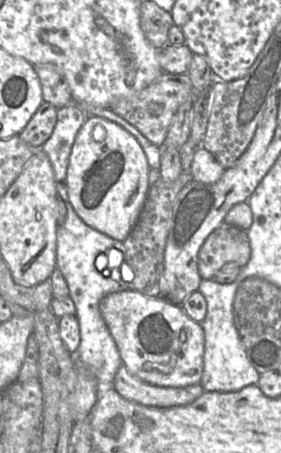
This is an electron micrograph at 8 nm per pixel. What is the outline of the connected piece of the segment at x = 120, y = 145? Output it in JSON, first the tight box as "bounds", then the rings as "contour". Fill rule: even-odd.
{"bounds":[65,116,149,242],"contour":[[[87,116],[69,157],[65,178],[69,201],[85,224],[124,242],[147,198],[149,171],[145,152],[131,133],[110,120]]]}

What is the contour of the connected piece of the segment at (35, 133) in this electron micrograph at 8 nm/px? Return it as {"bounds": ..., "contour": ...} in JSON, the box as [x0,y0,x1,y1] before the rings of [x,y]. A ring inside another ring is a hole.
{"bounds":[19,100,57,148],"contour":[[[43,100],[19,137],[33,148],[41,148],[50,138],[57,121],[57,108]]]}

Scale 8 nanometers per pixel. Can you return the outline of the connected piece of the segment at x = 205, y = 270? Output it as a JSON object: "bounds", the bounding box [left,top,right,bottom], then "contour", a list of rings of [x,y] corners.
{"bounds":[198,222,251,280],"contour":[[[223,222],[204,241],[198,253],[198,271],[202,279],[211,280],[228,262],[244,267],[251,248],[247,232]]]}

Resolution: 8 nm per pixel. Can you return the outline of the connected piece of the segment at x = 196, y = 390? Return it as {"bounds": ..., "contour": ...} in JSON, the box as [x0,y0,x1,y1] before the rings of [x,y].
{"bounds":[112,365,205,408],"contour":[[[124,365],[118,369],[112,387],[127,400],[157,408],[187,405],[205,391],[201,384],[187,387],[161,387],[148,384],[134,377]]]}

